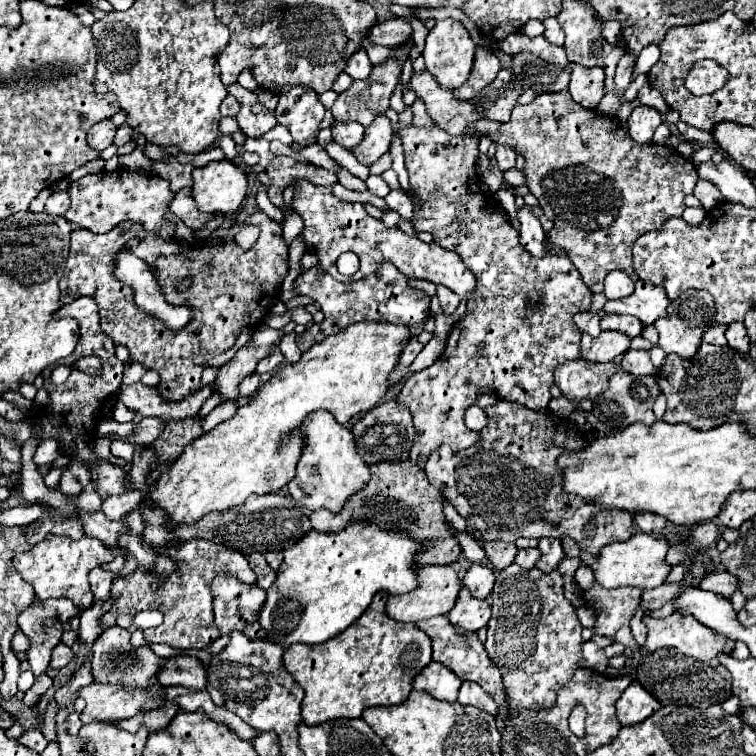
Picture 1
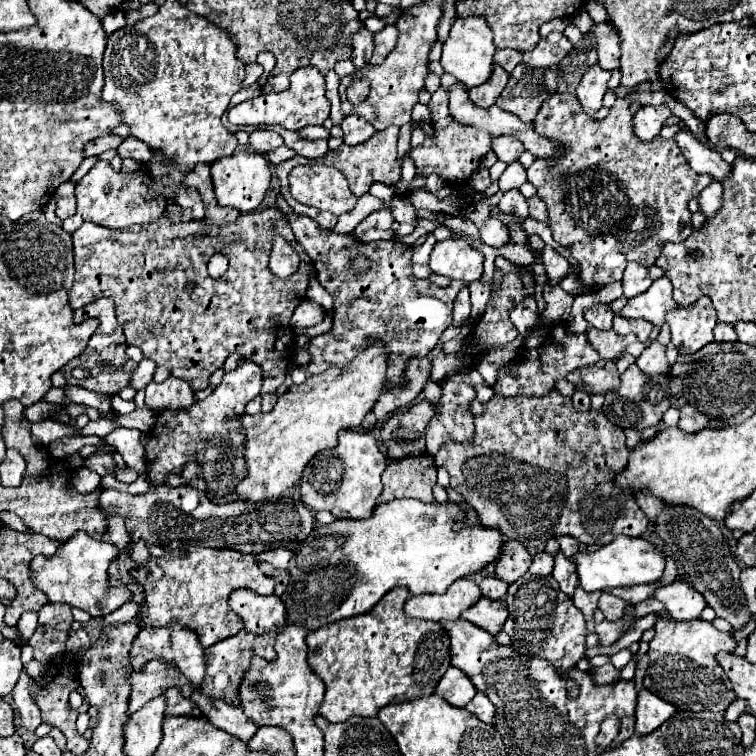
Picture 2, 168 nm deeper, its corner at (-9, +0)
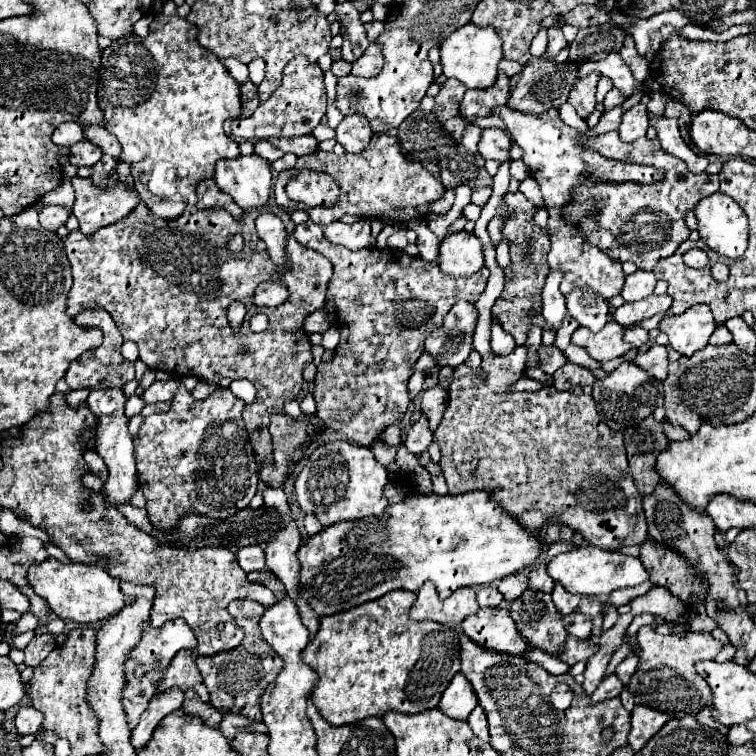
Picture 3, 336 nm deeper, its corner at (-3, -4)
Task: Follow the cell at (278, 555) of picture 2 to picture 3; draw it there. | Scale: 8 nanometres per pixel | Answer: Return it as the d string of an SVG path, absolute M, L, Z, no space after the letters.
M245 546L237 550L237 560L241 564L241 568L245 572L253 572L253 570L265 570L267 562L265 562L265 550L261 546Z

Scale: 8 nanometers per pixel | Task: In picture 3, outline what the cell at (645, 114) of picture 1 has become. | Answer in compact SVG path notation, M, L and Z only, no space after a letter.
M635 104L631 110L623 114L623 122L619 126L619 136L623 142L635 142L645 136L649 128L649 112L645 104Z

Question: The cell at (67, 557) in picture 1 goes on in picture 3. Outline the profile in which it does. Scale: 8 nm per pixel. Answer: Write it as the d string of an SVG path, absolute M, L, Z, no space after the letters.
M49 556L45 562L29 568L27 580L35 594L45 598L49 608L59 618L75 620L81 624L107 620L129 604L127 596L119 588L119 578L113 578L107 572L105 558L97 558L93 564L81 564L81 562L61 562Z

